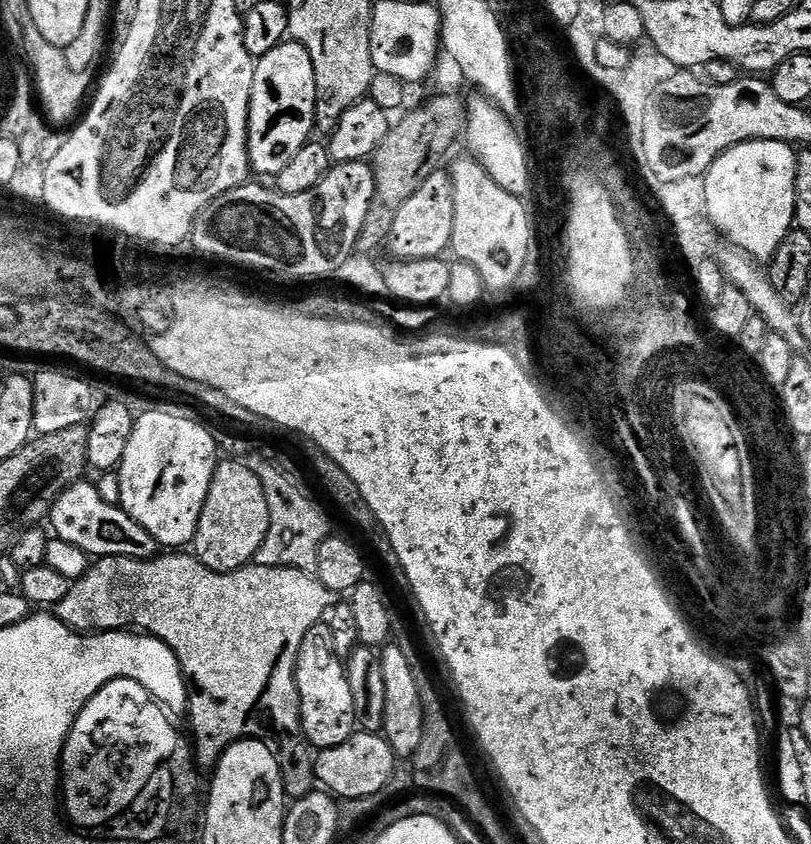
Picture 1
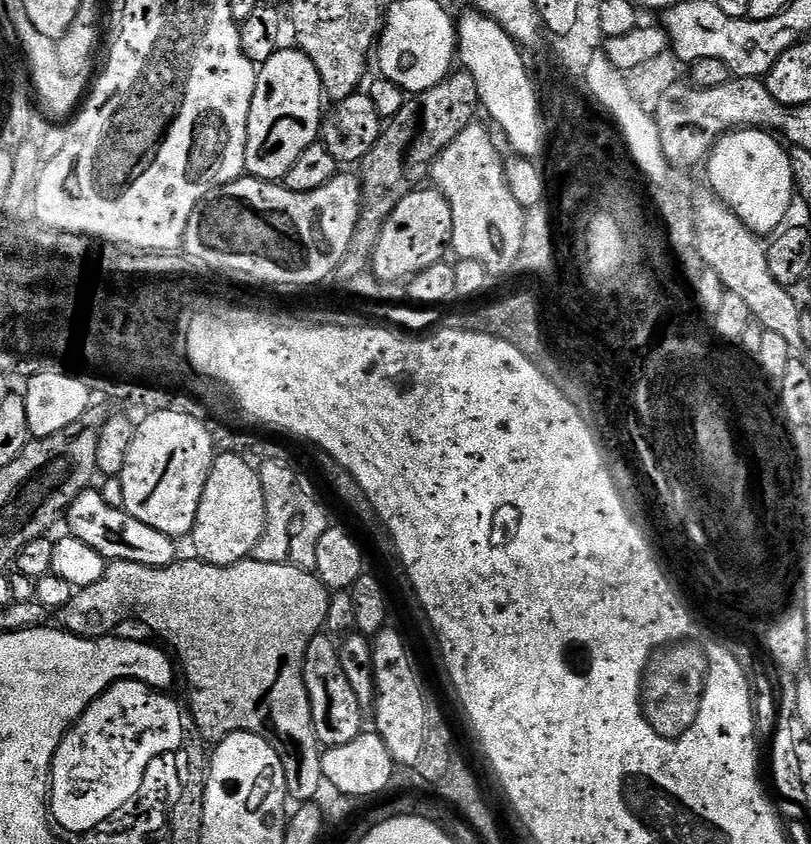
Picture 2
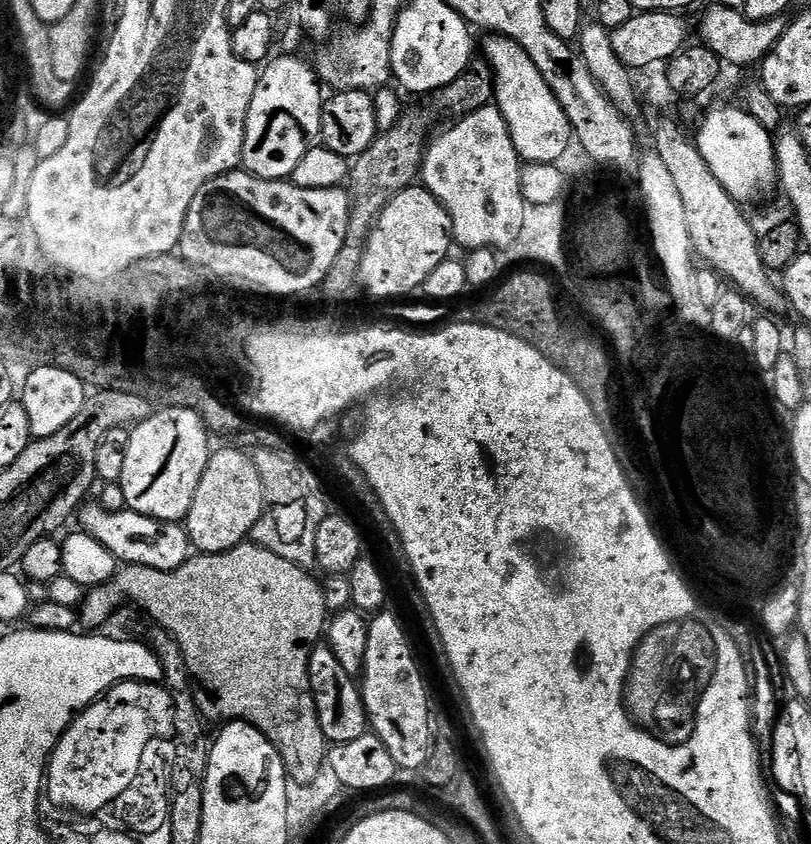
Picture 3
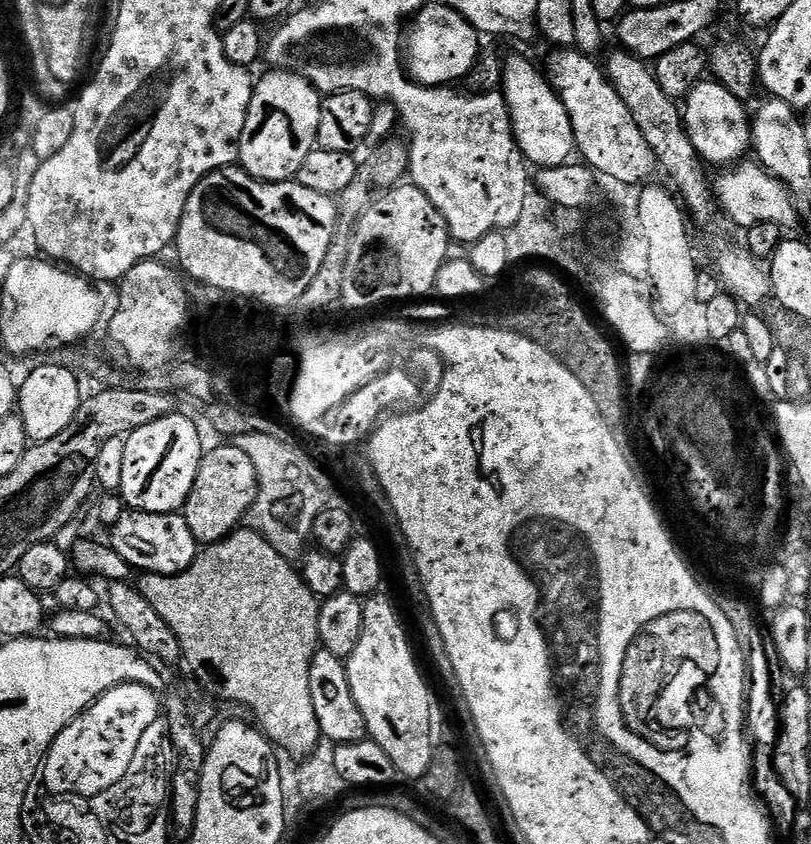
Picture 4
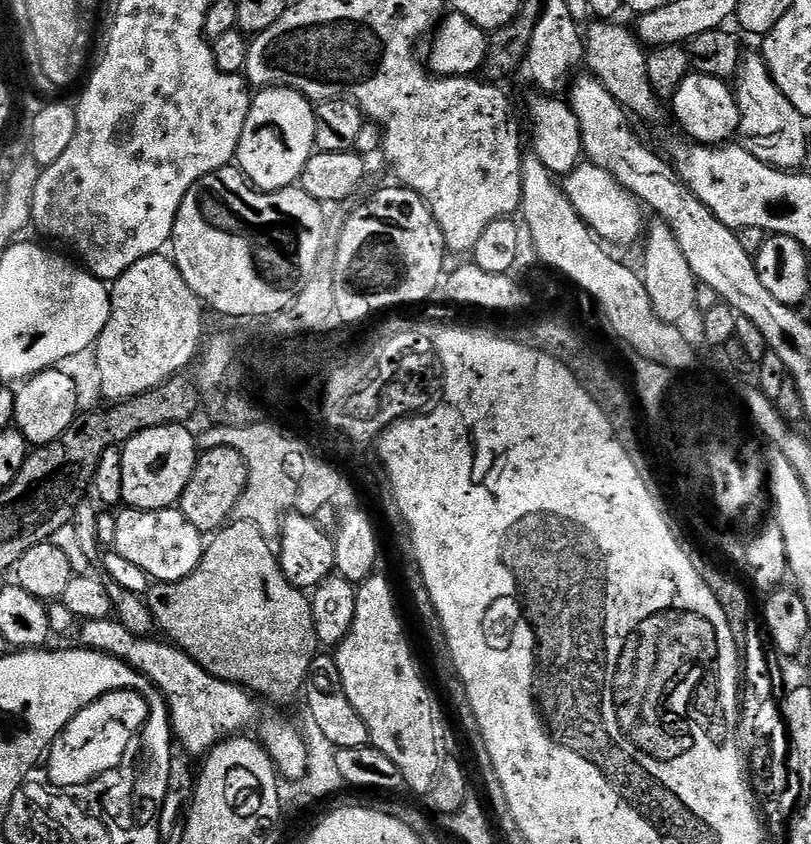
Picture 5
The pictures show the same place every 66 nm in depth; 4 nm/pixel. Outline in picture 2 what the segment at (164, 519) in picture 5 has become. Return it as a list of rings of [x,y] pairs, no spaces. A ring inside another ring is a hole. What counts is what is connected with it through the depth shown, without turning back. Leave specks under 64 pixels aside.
[[[89,490],[78,494],[66,513],[67,531],[86,546],[98,550],[105,561],[125,560],[126,562],[138,562],[142,566],[154,566],[165,568],[176,563],[177,541],[173,537],[162,534],[160,530],[154,530],[152,526],[146,526],[146,522],[138,522],[129,512],[123,508],[106,506],[102,494],[98,490]]]

